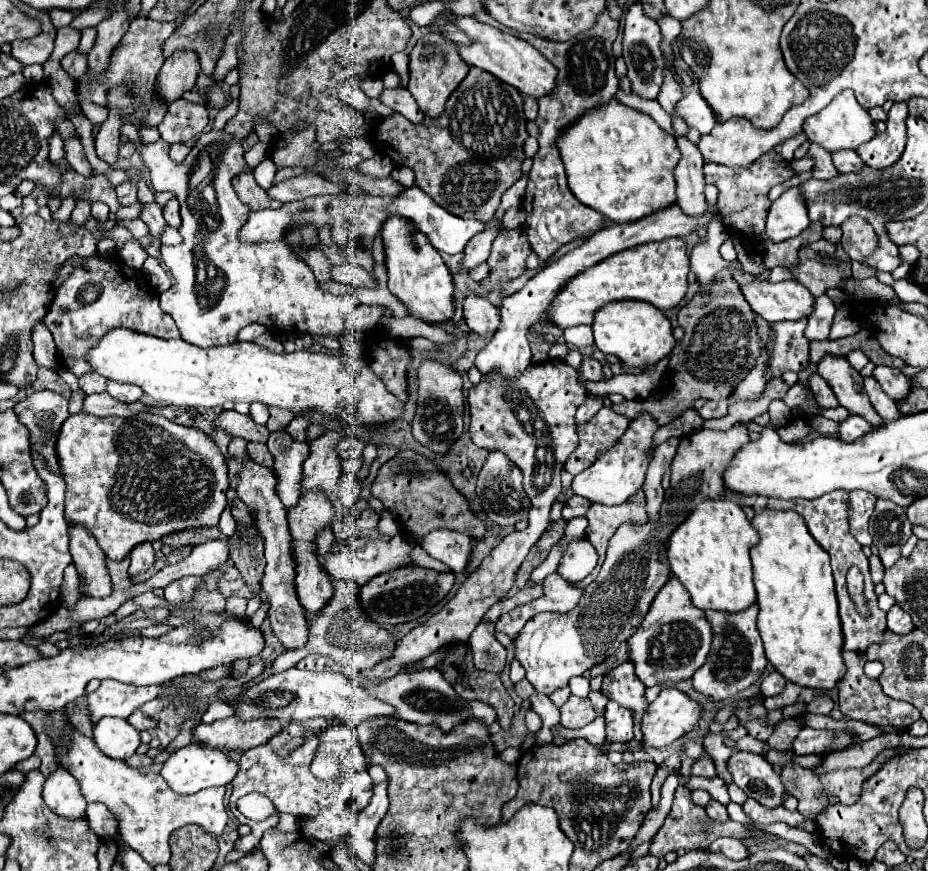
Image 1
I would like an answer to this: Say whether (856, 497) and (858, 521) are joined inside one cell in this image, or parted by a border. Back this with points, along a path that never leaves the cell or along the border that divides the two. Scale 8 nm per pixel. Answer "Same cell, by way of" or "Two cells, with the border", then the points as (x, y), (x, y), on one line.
Same cell, by way of (856, 509)

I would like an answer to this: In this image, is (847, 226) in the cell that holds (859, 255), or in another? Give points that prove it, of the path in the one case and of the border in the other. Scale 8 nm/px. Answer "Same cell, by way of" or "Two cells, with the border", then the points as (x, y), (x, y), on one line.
Same cell, by way of (849, 244)

